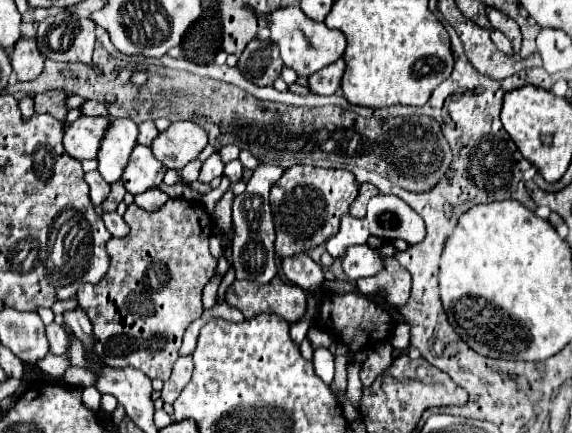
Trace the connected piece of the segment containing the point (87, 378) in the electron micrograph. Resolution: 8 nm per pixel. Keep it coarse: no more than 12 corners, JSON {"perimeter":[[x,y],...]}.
{"perimeter":[[70,367],[62,378],[69,384],[95,386],[95,374]]}

